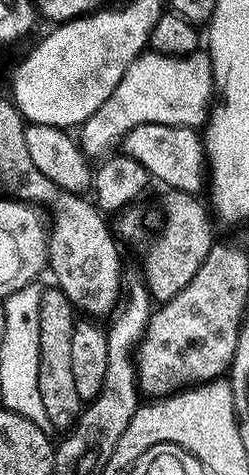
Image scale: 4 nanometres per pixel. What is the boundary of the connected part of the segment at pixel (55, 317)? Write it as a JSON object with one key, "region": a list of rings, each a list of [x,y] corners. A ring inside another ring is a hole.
{"region":[[[58,288],[45,294],[39,307],[38,321],[41,322],[40,364],[38,368],[39,392],[52,427],[60,432],[70,431],[83,409],[83,401],[77,394],[71,360],[71,338],[77,321],[74,305]]]}

